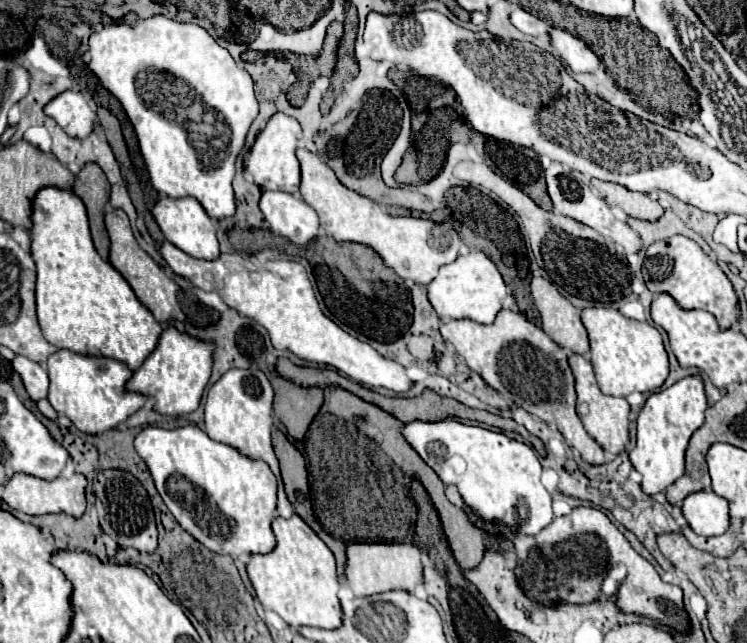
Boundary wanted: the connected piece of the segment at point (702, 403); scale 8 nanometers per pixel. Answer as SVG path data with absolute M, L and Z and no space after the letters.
M689 376L679 380L667 390L655 392L647 398L637 418L637 444L631 450L631 464L643 476L641 488L645 494L655 496L665 492L677 478L685 474L685 448L691 434L703 424L703 412L707 408L703 380Z

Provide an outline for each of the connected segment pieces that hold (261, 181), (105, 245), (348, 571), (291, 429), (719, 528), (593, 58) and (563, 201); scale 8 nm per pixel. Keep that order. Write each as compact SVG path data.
M275 114L263 132L259 132L255 146L247 154L247 164L245 168L253 176L253 182L261 186L263 190L281 190L281 192L297 192L299 182L301 182L301 172L299 172L299 160L295 156L297 142L301 138L301 126L295 118L285 116L285 114Z
M87 164L77 174L73 192L85 202L95 248L99 256L107 260L109 258L109 236L103 224L103 214L105 214L105 204L109 202L109 192L111 192L109 180L97 164Z
M349 544L343 582L355 596L371 596L389 590L405 590L413 594L415 586L423 582L421 552L413 544Z
M271 376L271 384L275 390L275 416L283 422L287 434L301 442L323 404L323 390L303 388L279 376Z
M711 490L689 494L683 500L683 516L691 530L701 536L719 536L729 528L727 500Z
M553 30L551 42L555 44L561 60L567 64L571 72L589 72L589 74L597 72L601 60L583 40L571 36L565 30Z
M551 162L547 168L545 168L545 178L547 178L547 188L549 188L549 196L553 200L553 212L555 214L563 214L563 216L569 216L581 224L587 224L591 226L593 230L597 230L603 238L611 238L615 240L617 244L621 244L623 248L641 248L641 240L639 236L625 224L621 222L609 208L609 204L599 198L589 184L585 184L581 178L577 178L571 170L563 170L563 164L559 162Z

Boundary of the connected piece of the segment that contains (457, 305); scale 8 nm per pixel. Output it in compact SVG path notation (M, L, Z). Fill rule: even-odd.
M471 250L469 254L461 254L455 262L441 266L439 276L427 286L429 302L441 320L461 320L469 318L479 324L491 324L495 314L503 308L503 300L507 296L507 286L497 270L497 266L479 250Z

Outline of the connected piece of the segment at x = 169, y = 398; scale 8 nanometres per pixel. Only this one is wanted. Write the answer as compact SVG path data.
M167 328L157 348L147 356L143 366L133 372L125 388L129 392L139 392L153 400L153 410L163 416L181 416L191 414L199 408L203 390L209 382L213 366L213 344L199 342L187 334L177 332L175 328Z

